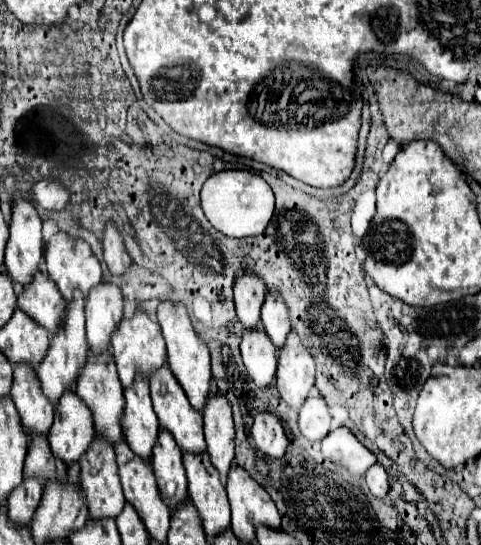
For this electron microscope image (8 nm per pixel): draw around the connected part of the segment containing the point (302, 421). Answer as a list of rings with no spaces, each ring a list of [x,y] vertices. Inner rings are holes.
[[[311,395],[301,411],[299,411],[299,427],[303,431],[323,431],[327,433],[331,429],[331,415],[327,409],[327,403],[319,395]]]

